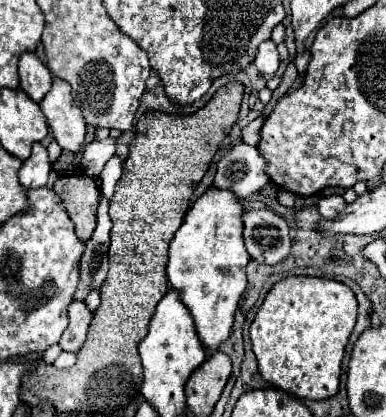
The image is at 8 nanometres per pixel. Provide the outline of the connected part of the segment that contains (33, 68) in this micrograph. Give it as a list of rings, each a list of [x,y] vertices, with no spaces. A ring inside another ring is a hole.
[[[25,51],[19,57],[19,77],[21,77],[19,87],[37,103],[51,89],[51,73],[33,51]]]

